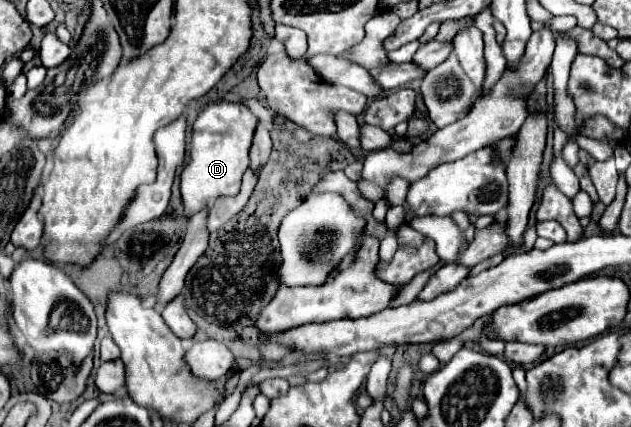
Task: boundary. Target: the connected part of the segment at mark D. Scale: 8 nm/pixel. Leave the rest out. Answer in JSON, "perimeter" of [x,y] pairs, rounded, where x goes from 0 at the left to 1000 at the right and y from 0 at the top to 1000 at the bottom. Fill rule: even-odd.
{"perimeter":[[[363,237],[331,241],[315,265],[306,288],[303,377],[287,405],[287,461],[296,508],[303,508],[306,494],[334,485],[344,461],[376,457],[382,415],[395,391],[395,344],[404,311],[404,288],[404,274],[388,246]]]}

